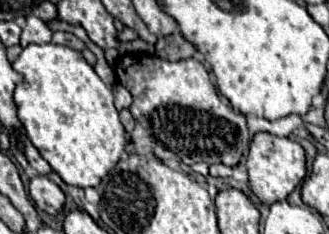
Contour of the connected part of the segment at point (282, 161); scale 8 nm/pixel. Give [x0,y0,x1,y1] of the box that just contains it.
[248,132,306,204]

